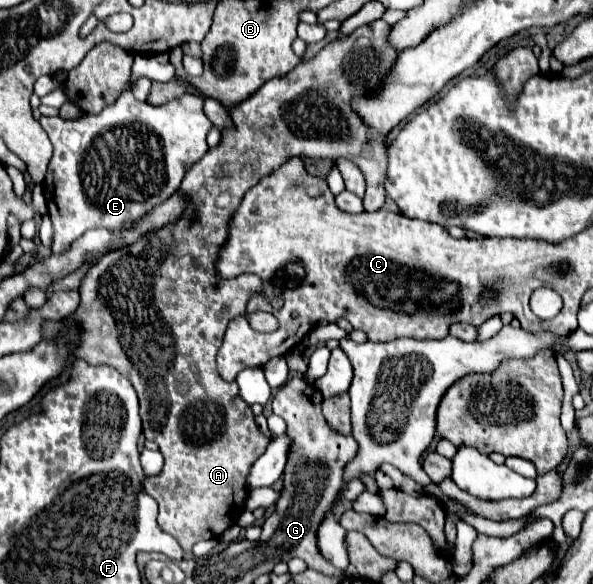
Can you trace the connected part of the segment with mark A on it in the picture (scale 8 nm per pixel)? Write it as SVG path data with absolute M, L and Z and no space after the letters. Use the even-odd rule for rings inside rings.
M377 20L371 22L371 24L365 24L365 26L359 26L357 30L353 30L349 36L345 38L335 38L331 42L327 42L311 60L303 60L299 66L295 66L289 74L285 74L283 78L273 78L269 82L265 82L261 86L261 90L257 90L253 96L249 96L245 102L241 102L237 108L231 110L231 116L233 116L233 122L235 122L235 130L227 130L223 132L221 136L221 142L217 148L209 150L199 162L195 162L195 166L191 166L191 170L187 170L181 186L179 186L179 194L183 194L189 204L187 208L183 210L183 214L179 216L179 220L175 222L169 222L157 230L151 230L151 234L145 234L143 238L139 238L135 244L131 246L125 246L123 250L115 250L111 254L105 254L89 272L87 272L87 278L83 278L83 284L85 284L85 296L81 298L81 304L79 308L75 310L75 314L71 314L69 318L65 320L57 320L57 322L43 322L41 326L41 332L43 332L43 340L51 342L55 340L57 336L63 336L65 332L71 332L75 330L77 336L79 336L79 344L73 348L73 356L75 358L81 358L93 366L97 364L107 364L107 366L113 366L117 368L123 376L127 376L133 384L133 388L137 390L139 394L139 402L141 402L141 420L143 420L143 434L147 440L153 440L155 444L159 444L159 450L165 458L165 464L163 464L163 470L157 474L157 476L149 476L145 478L143 482L143 488L149 496L153 496L159 504L159 526L161 530L169 532L185 552L191 552L191 548L199 542L199 540L211 540L211 538L217 538L221 536L229 526L233 526L237 522L237 518L241 516L241 512L245 510L245 500L247 500L247 494L249 494L249 488L247 488L247 476L249 476L249 470L253 466L253 462L263 454L263 450L267 448L269 444L269 438L263 436L255 424L255 418L253 418L253 412L251 412L251 406L239 396L239 386L237 382L225 382L219 372L217 372L217 366L215 366L215 356L217 356L217 350L221 348L221 342L223 342L223 334L225 334L225 328L229 324L231 318L235 316L241 316L245 314L245 304L247 304L247 298L251 296L251 292L257 292L259 286L261 286L261 280L259 276L248 273L248 279L236 279L227 280L227 282L221 282L215 274L215 254L223 242L223 238L227 238L227 218L231 218L231 212L235 210L235 206L239 206L243 194L253 186L255 180L259 180L261 176L269 174L271 170L275 170L279 164L283 164L289 156L309 156L313 160L317 158L329 158L329 160L335 160L339 156L351 160L355 166L359 166L359 170L363 172L365 180L367 180L367 192L365 192L365 198L363 198L363 204L365 204L365 210L367 212L375 212L379 210L383 204L385 204L385 180L387 180L387 134L379 134L375 128L371 128L353 108L351 108L351 102L355 98L361 98L361 96L371 96L375 90L379 90L383 86L383 76L387 76L391 72L391 68L395 66L395 60L399 56L399 50L395 50L391 44L389 44L389 32L391 32L391 26L385 22L385 20L379 20L379 26L377 26ZM153 306L157 310L157 318L165 324L165 326L153 326Z

